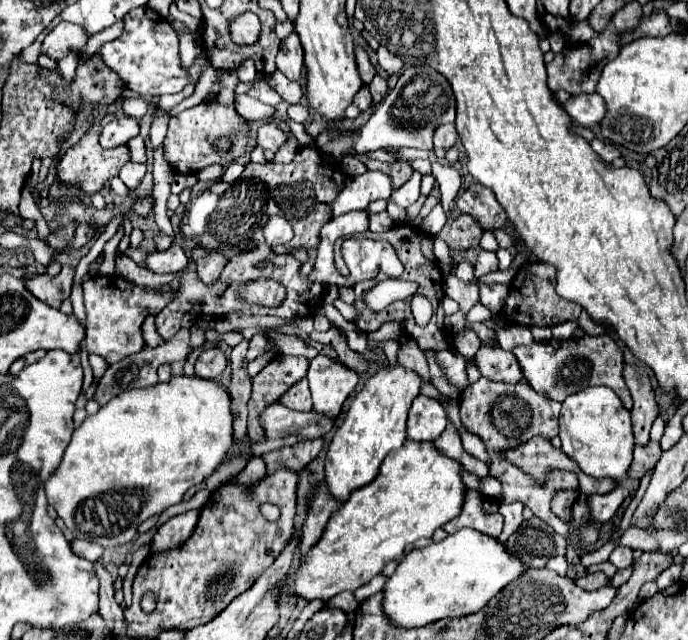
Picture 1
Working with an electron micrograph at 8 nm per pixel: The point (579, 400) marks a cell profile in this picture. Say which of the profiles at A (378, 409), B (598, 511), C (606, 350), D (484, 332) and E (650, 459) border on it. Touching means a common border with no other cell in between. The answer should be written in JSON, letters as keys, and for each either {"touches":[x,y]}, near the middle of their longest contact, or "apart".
{"A":"apart","B":{"touches":[624,487]},"C":{"touches":[600,385]},"D":"apart","E":{"touches":[631,465]}}

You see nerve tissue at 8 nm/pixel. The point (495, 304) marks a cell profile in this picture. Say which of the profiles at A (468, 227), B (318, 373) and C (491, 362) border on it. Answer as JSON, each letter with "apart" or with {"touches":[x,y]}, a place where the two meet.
{"A":"apart","B":"apart","C":"apart"}

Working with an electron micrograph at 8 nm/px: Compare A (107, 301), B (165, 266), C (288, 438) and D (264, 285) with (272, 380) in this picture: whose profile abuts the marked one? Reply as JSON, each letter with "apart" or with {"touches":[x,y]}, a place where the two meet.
{"A":"apart","B":"apart","C":{"touches":[262,424]},"D":"apart"}

